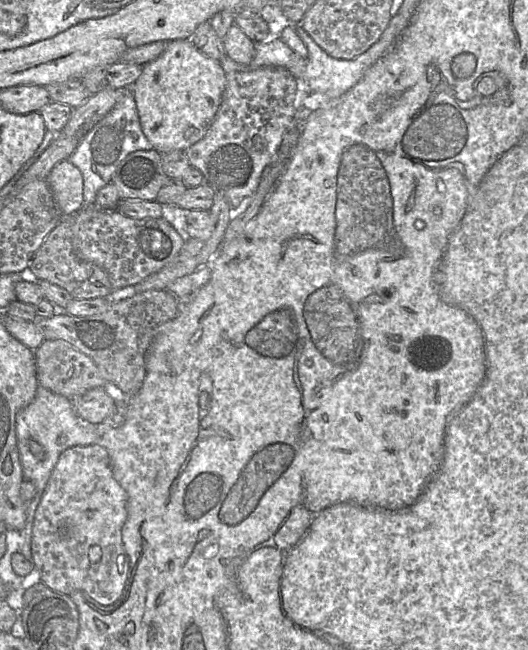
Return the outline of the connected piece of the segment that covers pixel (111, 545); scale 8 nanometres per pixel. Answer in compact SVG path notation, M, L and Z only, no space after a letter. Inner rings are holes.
M100 444L73 446L61 453L48 479L40 503L36 509L32 528L32 563L40 573L41 581L54 591L70 596L74 591L82 591L101 605L112 605L117 602L125 588L129 573L129 556L122 541L122 528L127 518L127 494L113 475L108 451Z

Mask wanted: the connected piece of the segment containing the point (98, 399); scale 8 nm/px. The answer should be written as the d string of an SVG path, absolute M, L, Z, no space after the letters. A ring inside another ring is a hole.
M93 388L74 398L72 406L77 416L86 422L100 424L116 411L117 403L101 388Z

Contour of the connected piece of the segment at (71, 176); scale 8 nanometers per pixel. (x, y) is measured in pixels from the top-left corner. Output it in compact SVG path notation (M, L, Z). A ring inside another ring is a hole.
M69 160L59 162L46 178L62 216L78 211L83 205L83 176Z

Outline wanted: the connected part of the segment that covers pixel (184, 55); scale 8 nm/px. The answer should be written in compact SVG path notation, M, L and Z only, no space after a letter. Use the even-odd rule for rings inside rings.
M191 39L167 42L163 53L143 65L142 73L132 85L141 128L153 148L159 153L185 151L201 140L209 130L222 101L226 73L220 60L214 60L199 51Z

